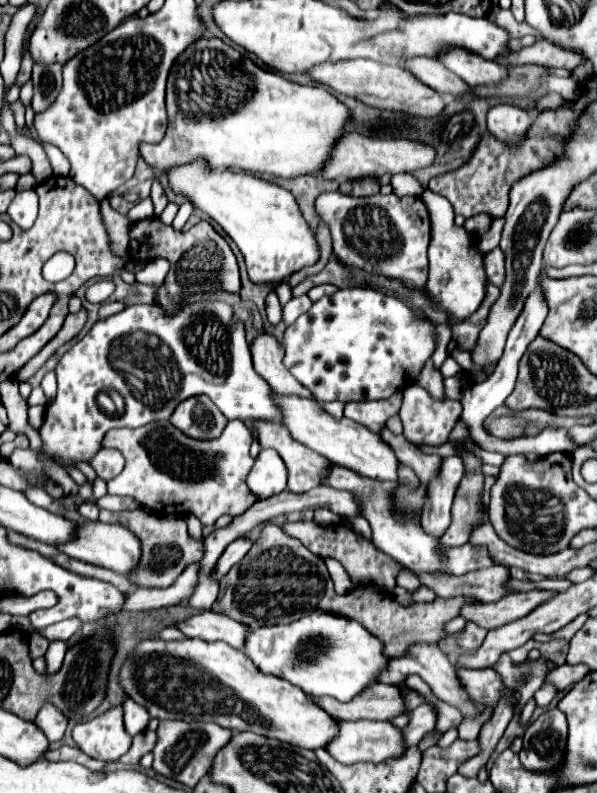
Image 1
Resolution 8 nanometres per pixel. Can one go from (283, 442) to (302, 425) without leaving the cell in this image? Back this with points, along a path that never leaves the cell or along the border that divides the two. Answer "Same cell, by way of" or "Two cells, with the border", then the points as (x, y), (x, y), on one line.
Two cells, with the border (281, 421), (282, 424), (285, 424), (285, 429), (289, 430), (292, 438), (295, 438), (298, 442), (301, 442), (301, 445), (307, 446), (314, 452)

